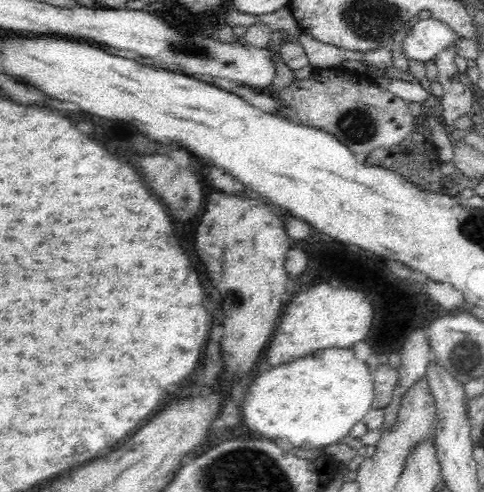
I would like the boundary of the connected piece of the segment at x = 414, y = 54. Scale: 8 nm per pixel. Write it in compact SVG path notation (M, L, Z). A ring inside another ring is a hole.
M434 17L422 19L406 34L403 42L406 57L412 60L428 62L442 50L458 44L462 38L450 25Z

